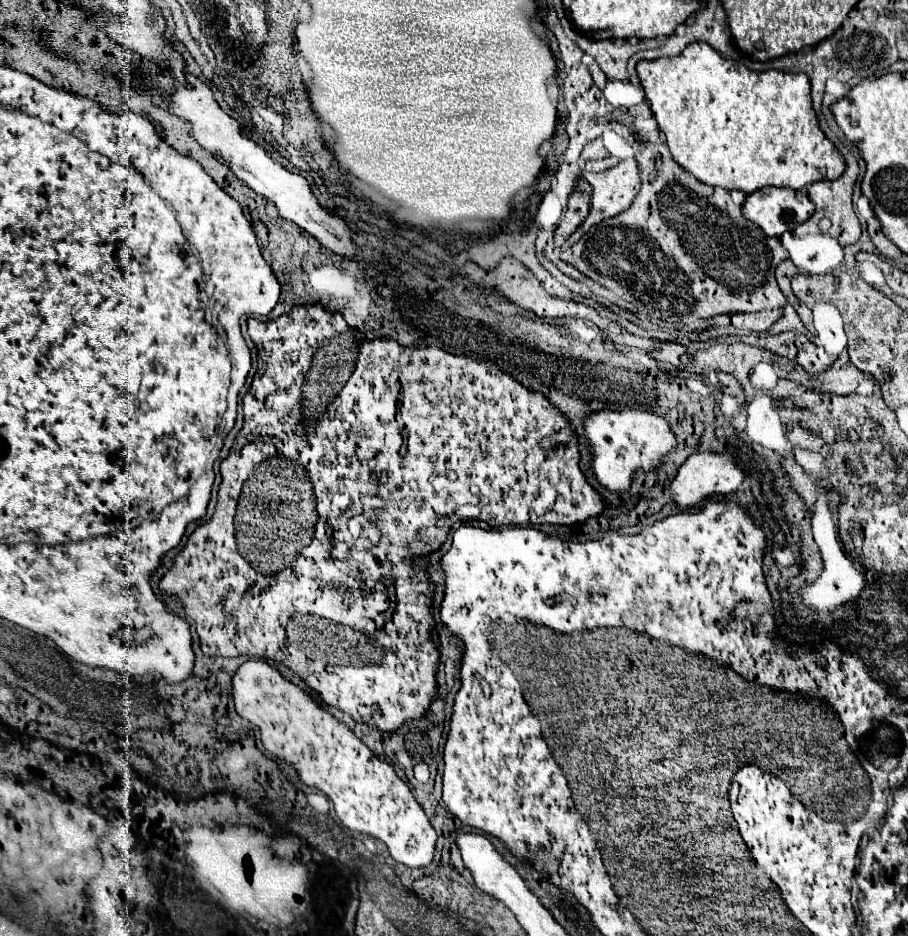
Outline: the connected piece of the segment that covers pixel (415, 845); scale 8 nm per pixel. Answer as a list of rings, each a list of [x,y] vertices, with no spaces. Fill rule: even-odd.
[[[248,660],[232,678],[232,698],[236,712],[260,730],[266,752],[290,764],[302,784],[322,790],[334,802],[334,810],[346,828],[382,840],[400,864],[422,868],[432,862],[436,832],[406,782],[398,778],[388,762],[378,760],[344,724],[316,704],[310,694],[284,680],[266,662]]]

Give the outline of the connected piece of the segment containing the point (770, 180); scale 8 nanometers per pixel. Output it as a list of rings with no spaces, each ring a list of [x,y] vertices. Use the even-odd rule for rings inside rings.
[[[694,42],[690,44],[680,56],[674,58],[658,58],[658,60],[642,60],[636,66],[638,70],[638,78],[640,84],[644,88],[646,100],[650,104],[650,110],[660,126],[660,130],[668,136],[668,148],[672,152],[672,158],[686,170],[690,172],[694,178],[698,178],[702,184],[708,186],[718,186],[724,190],[740,190],[746,196],[766,188],[766,186],[776,186],[776,188],[792,188],[792,190],[800,190],[806,184],[814,184],[818,180],[834,180],[844,172],[844,158],[840,156],[840,152],[836,150],[836,146],[822,134],[822,130],[818,128],[818,120],[816,114],[812,110],[812,98],[810,98],[810,80],[806,74],[790,74],[790,72],[782,72],[782,70],[768,70],[768,72],[754,72],[748,70],[744,64],[736,62],[736,60],[726,60],[722,58],[718,52],[714,52],[708,44],[702,42]]]

